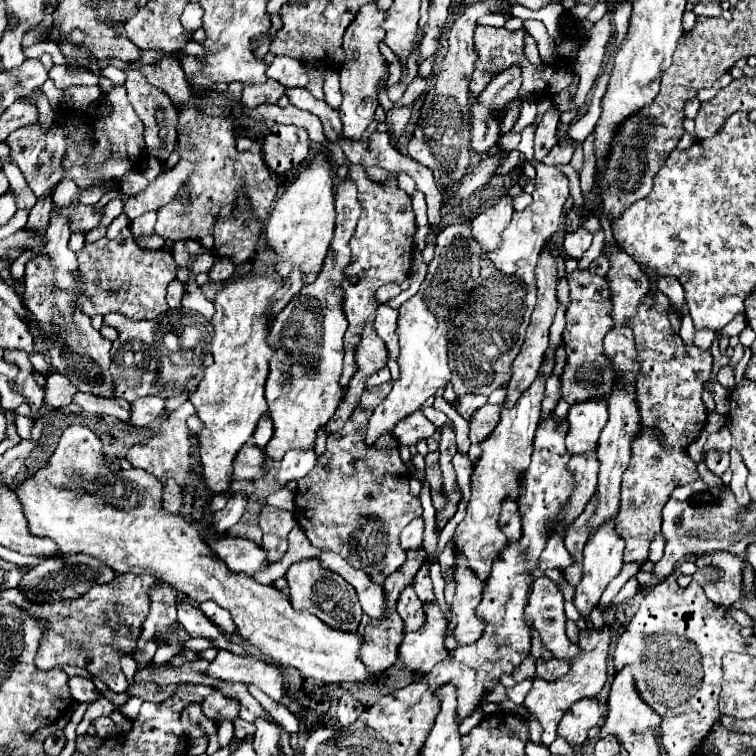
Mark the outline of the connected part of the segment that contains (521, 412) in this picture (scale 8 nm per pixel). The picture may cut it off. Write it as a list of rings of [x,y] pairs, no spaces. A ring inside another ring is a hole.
[[[538,374],[534,384],[522,392],[522,396],[516,400],[516,404],[510,408],[506,404],[500,406],[500,422],[494,428],[494,432],[480,444],[482,456],[474,464],[472,474],[472,496],[468,500],[468,512],[464,522],[456,528],[456,550],[464,552],[470,560],[470,568],[480,576],[480,580],[486,580],[492,568],[492,562],[498,558],[502,548],[506,548],[508,540],[500,532],[498,516],[500,516],[500,504],[506,496],[518,498],[522,494],[520,488],[520,472],[524,472],[530,464],[530,452],[532,452],[532,440],[534,430],[540,422],[540,402],[544,398],[546,378]]]

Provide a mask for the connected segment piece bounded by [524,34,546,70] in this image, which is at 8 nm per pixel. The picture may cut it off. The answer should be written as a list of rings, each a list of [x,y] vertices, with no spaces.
[[[526,34],[525,36],[524,54],[526,54],[526,58],[528,58],[538,70],[544,70],[546,64],[542,62],[542,58],[539,56],[539,51],[534,38],[530,34]]]

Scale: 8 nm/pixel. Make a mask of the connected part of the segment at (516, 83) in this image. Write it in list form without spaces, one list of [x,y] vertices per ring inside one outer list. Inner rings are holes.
[[[508,68],[506,72],[498,72],[490,84],[480,92],[480,96],[472,102],[472,142],[470,148],[478,154],[490,152],[500,140],[500,122],[506,114],[506,108],[516,100],[518,90],[522,86],[520,70]]]

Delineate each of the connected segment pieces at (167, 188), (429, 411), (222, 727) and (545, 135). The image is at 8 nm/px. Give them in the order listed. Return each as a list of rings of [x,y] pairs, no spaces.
[[[180,160],[170,172],[162,172],[154,182],[150,182],[146,190],[124,202],[124,212],[134,220],[150,210],[162,208],[172,200],[178,186],[190,178],[190,172],[194,172],[194,164]]]
[[[434,406],[424,408],[422,412],[424,412],[424,414],[426,414],[426,416],[428,416],[428,418],[430,418],[430,420],[432,420],[432,422],[438,426],[438,428],[442,428],[444,424],[450,424],[450,420],[446,418],[446,414],[444,414],[444,412],[440,412],[440,410],[436,410]]]
[[[222,719],[217,728],[218,741],[221,747],[227,746],[230,743],[233,733],[233,723],[229,720]]]
[[[548,110],[538,124],[536,138],[534,138],[534,160],[542,160],[550,148],[558,142],[558,122],[560,122],[560,112],[558,110]]]

